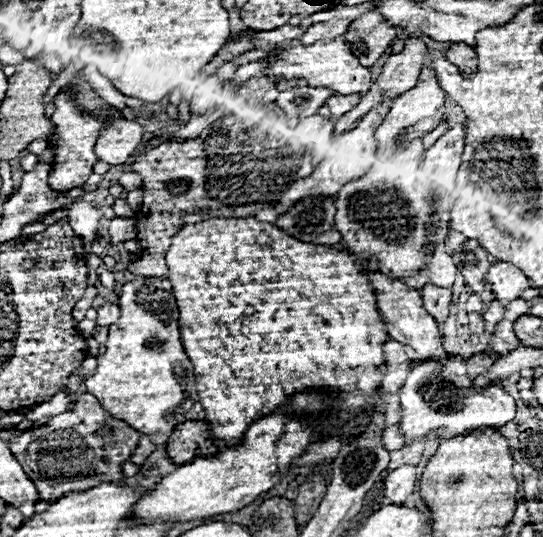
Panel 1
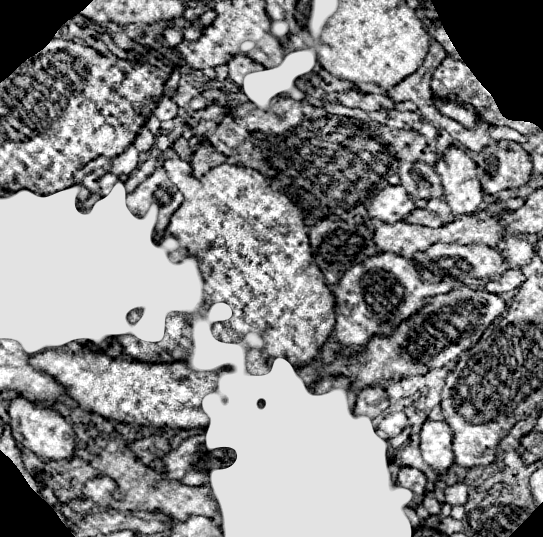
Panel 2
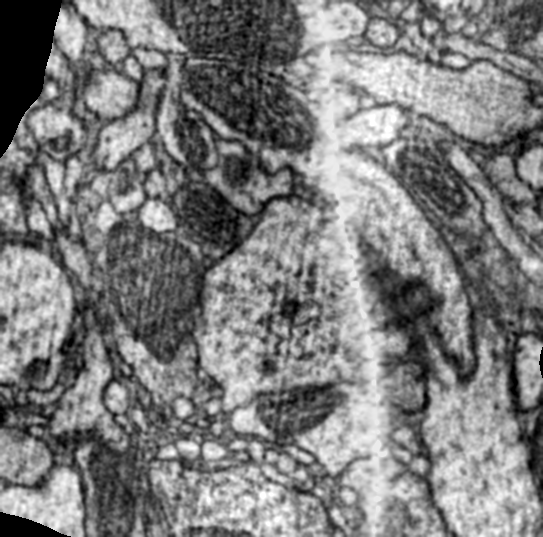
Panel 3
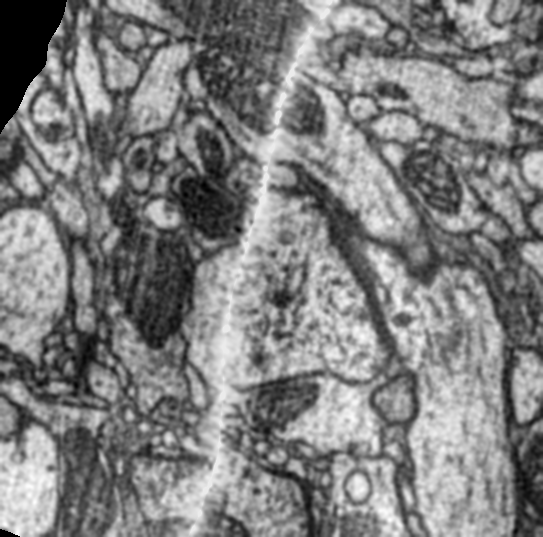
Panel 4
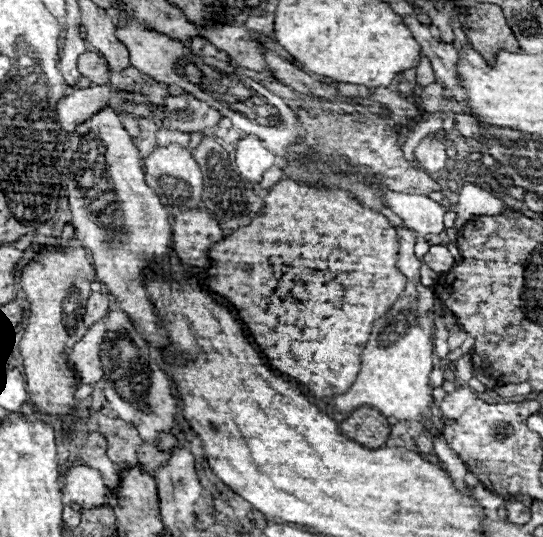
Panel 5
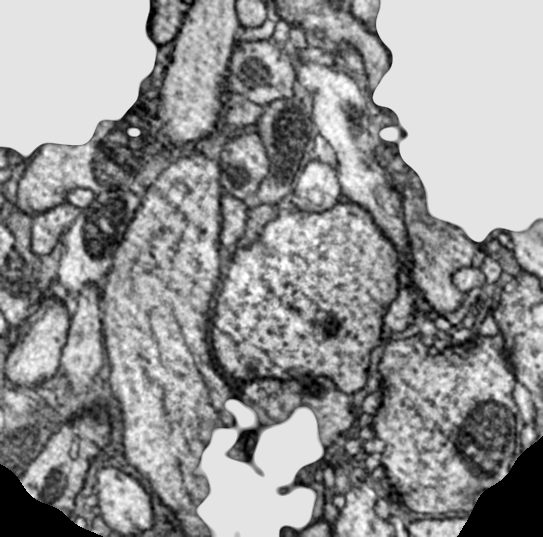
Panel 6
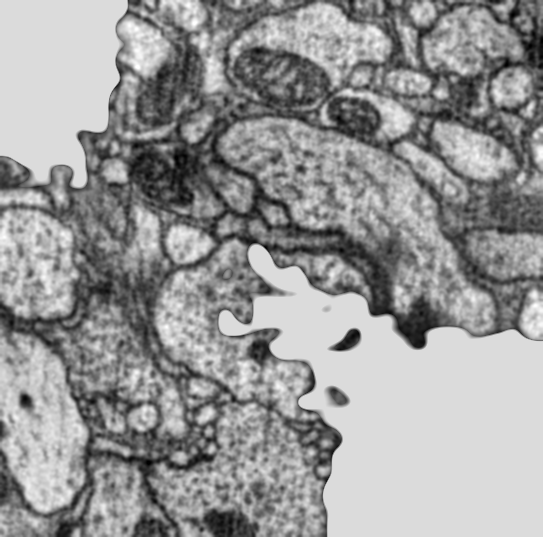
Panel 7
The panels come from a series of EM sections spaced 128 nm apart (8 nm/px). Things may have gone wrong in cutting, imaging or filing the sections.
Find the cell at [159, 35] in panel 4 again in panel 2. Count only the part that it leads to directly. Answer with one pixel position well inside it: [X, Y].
[508, 280]

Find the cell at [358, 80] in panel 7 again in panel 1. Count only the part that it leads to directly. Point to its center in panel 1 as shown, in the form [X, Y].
[436, 301]

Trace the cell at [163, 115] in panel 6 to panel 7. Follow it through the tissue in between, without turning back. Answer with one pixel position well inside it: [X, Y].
[136, 44]

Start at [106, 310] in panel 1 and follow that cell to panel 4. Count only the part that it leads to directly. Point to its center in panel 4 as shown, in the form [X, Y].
[278, 456]

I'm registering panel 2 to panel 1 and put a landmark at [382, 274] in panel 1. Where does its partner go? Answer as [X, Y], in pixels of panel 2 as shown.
[345, 343]

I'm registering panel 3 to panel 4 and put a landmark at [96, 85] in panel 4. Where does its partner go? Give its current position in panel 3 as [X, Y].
[83, 101]

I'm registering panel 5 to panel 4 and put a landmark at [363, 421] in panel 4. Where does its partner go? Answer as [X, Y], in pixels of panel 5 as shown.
[394, 403]

